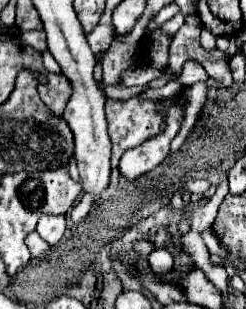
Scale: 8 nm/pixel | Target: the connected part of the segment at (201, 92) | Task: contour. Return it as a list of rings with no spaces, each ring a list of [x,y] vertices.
[[[200,81],[200,83],[194,83],[192,87],[186,89],[186,99],[188,99],[188,105],[186,105],[186,117],[184,117],[184,123],[182,123],[182,129],[180,133],[176,135],[176,139],[172,141],[172,151],[170,153],[176,153],[182,143],[186,141],[188,133],[194,129],[196,121],[198,121],[198,115],[204,107],[204,101],[206,101],[206,83]]]

